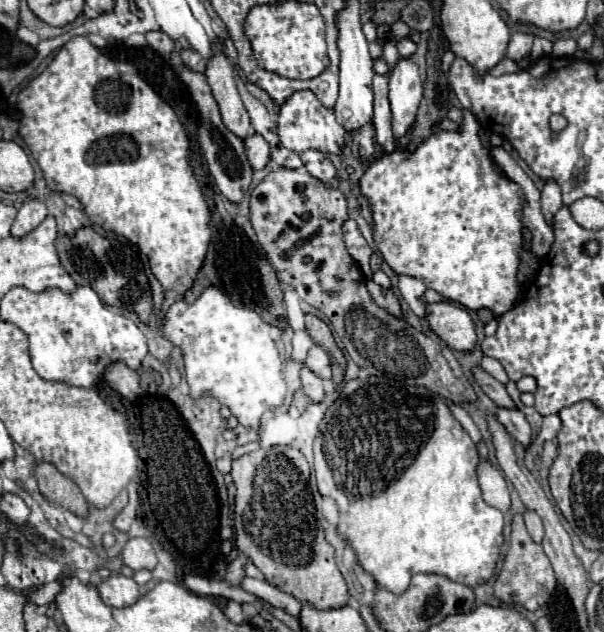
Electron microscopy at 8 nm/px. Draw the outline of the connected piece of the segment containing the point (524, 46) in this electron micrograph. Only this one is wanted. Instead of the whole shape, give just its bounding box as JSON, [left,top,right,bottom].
[506,33,534,61]

